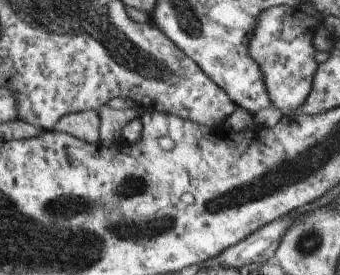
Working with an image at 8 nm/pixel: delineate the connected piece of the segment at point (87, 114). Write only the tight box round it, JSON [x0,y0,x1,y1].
[52,109,100,144]

